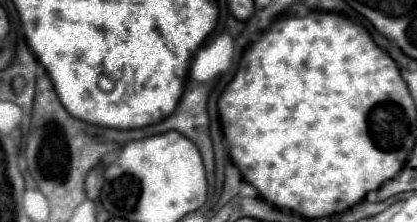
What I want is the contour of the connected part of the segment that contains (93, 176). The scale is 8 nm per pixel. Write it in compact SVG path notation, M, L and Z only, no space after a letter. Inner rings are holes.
M103 165L91 169L89 175L87 175L87 179L85 179L85 193L87 193L87 199L97 199L101 187L103 187Z

